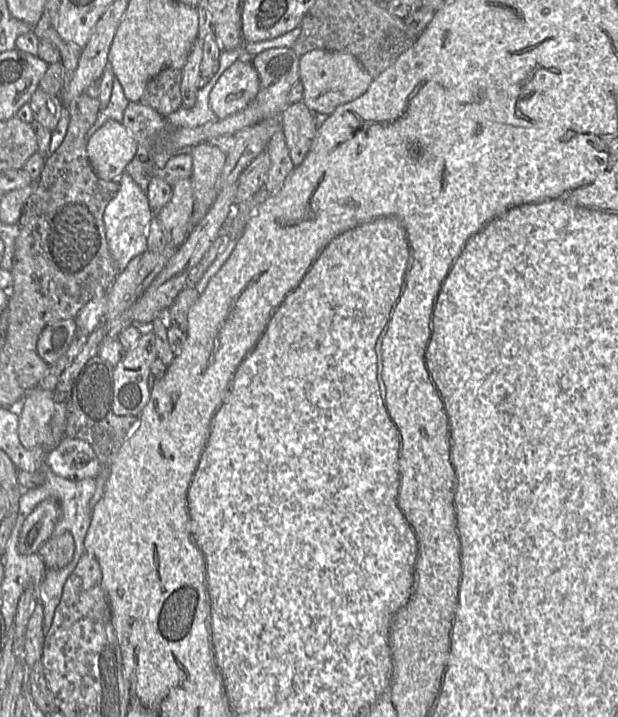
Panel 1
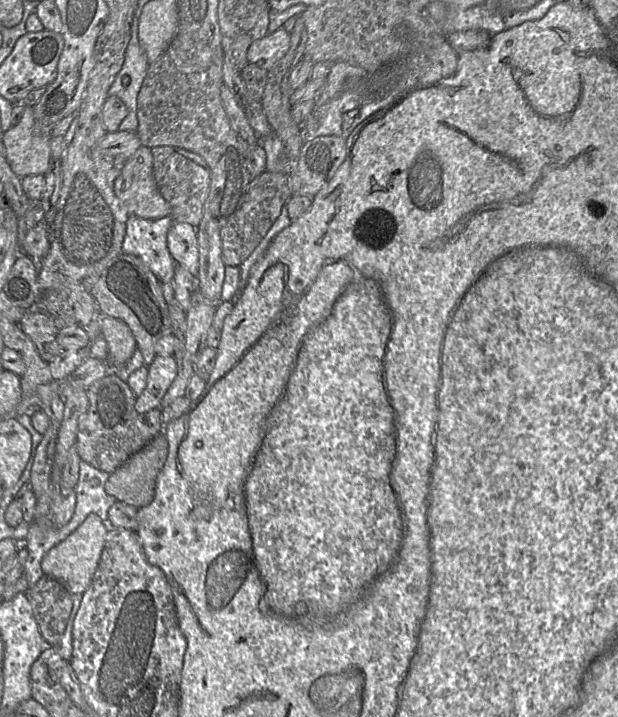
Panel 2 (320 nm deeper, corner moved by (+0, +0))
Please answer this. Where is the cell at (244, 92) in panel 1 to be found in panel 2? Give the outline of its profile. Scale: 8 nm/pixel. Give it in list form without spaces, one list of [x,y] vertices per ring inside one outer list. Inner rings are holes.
[[[281,26],[249,46],[247,50],[248,63],[269,71],[287,53],[290,42],[291,33]]]

